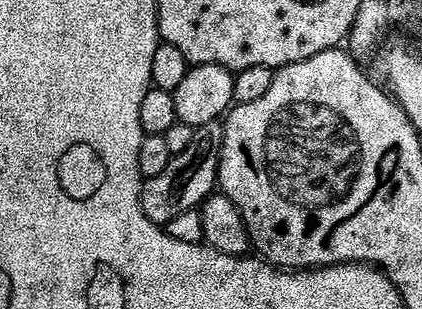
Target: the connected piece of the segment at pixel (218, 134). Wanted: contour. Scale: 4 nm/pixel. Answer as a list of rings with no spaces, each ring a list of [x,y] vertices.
[[[223,122],[208,123],[199,128],[196,139],[186,153],[173,155],[170,165],[158,177],[147,180],[139,188],[138,206],[154,225],[167,225],[187,211],[195,211],[217,190],[220,178],[220,154],[224,140]]]

